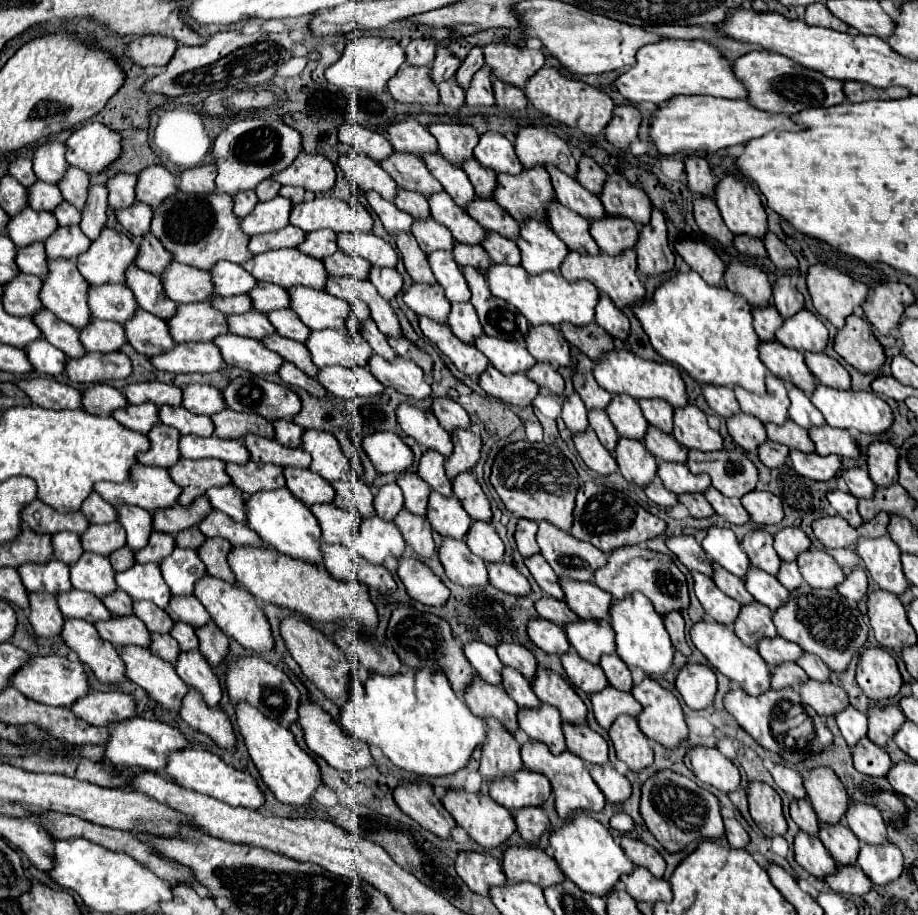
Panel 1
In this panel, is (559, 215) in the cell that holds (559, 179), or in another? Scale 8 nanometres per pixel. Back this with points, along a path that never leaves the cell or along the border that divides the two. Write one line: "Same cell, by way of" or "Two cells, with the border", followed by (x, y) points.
Two cells, with the border (554, 197), (561, 204), (578, 212), (583, 218), (590, 221)

